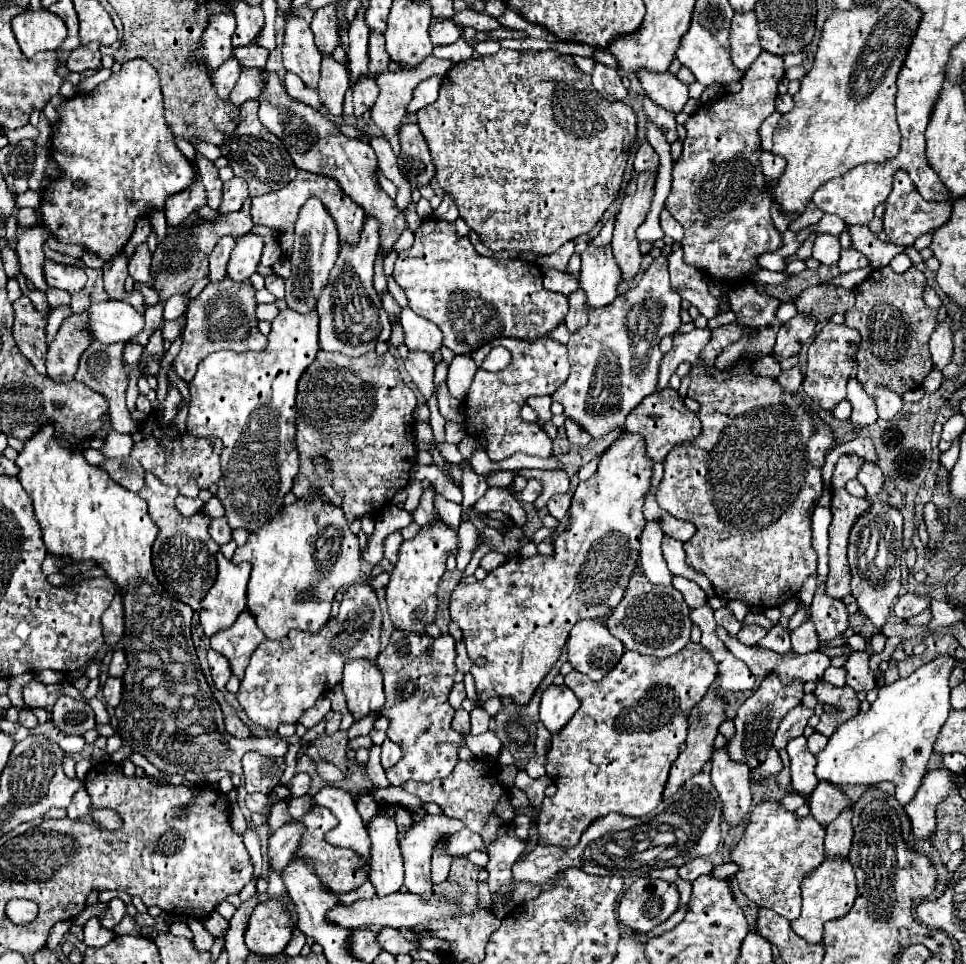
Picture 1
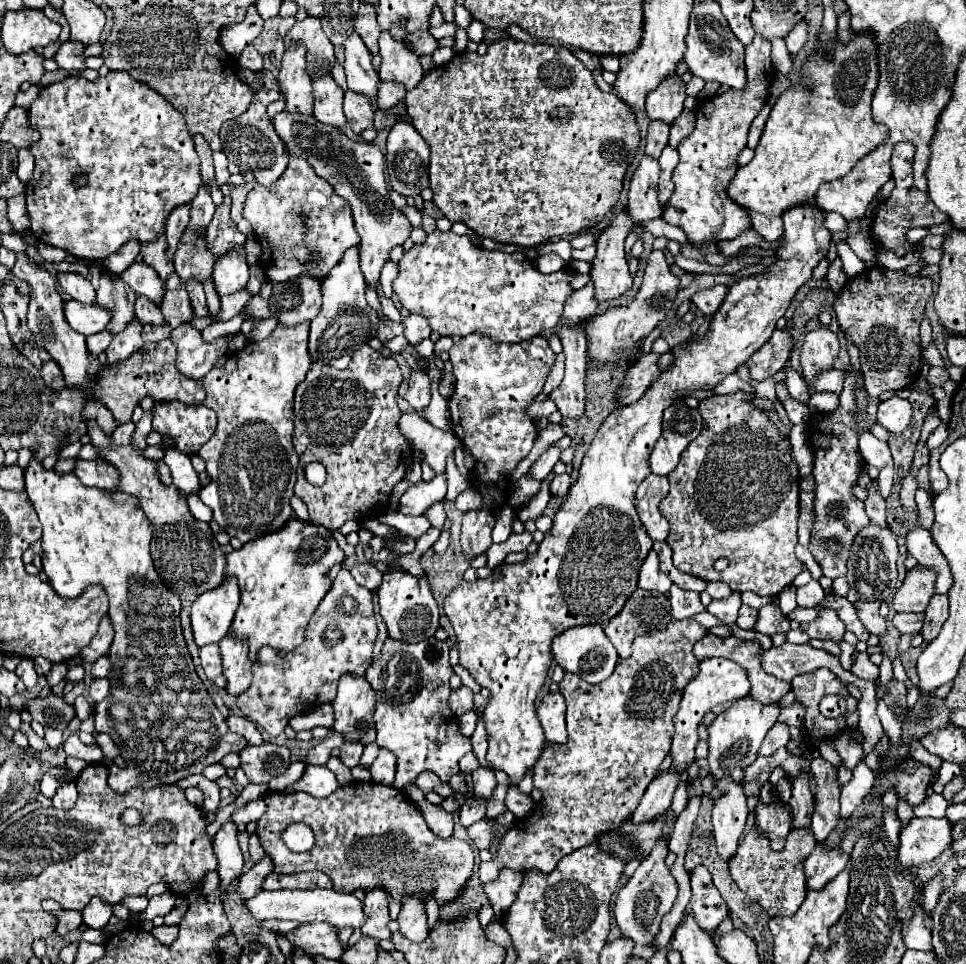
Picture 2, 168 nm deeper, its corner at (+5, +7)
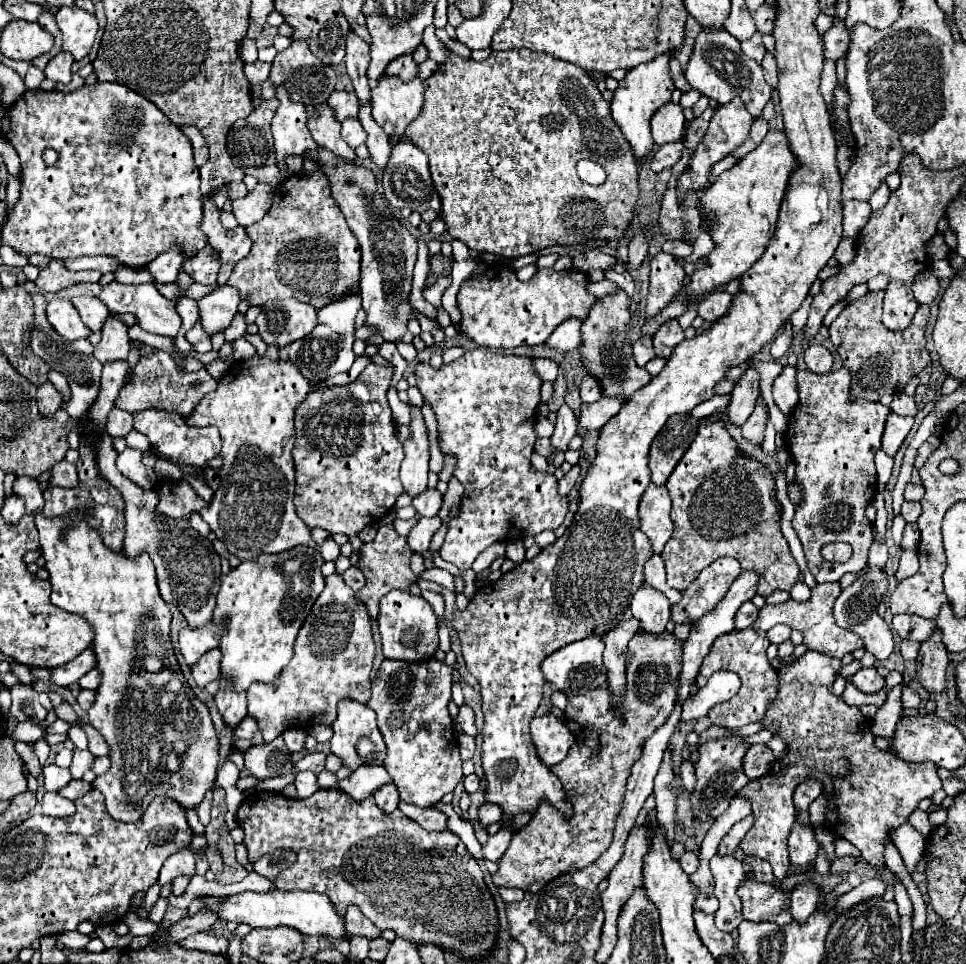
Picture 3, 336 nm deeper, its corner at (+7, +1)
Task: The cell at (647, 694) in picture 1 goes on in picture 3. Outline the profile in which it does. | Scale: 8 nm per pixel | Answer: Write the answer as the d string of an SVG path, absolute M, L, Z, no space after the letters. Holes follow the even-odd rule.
M668 631L664 635L636 633L628 643L626 657L628 687L624 707L610 709L610 693L606 687L568 699L564 715L576 743L566 759L552 765L550 771L560 779L572 803L576 803L576 815L564 823L552 807L544 807L536 819L530 819L530 823L514 833L504 859L498 863L498 873L492 875L494 885L536 893L552 879L588 867L610 847L628 771L636 755L640 755L640 743L668 719L676 703L682 643Z

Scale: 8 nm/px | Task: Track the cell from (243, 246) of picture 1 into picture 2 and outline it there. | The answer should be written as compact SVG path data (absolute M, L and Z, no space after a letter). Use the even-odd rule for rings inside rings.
M244 245L230 249L222 257L216 259L214 273L212 273L214 285L218 295L234 293L248 283L248 263L246 263L246 249Z

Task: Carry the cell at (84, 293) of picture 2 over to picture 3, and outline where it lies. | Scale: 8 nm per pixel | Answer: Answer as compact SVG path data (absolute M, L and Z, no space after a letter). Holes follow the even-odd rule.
M74 297L72 303L78 309L84 325L90 331L98 331L104 325L106 317L110 315L108 309L104 307L104 303L100 303L98 297Z

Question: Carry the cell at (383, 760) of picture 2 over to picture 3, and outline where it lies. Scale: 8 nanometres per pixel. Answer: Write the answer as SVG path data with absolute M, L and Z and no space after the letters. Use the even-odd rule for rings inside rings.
M392 783L390 785L384 785L382 789L378 789L376 795L374 795L374 799L376 799L376 805L384 813L392 813L398 807L398 803L400 803L400 795L396 791L396 785L392 785Z

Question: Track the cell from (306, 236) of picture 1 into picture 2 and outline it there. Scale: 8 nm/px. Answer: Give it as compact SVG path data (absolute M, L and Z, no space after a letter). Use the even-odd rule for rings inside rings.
M302 273L292 281L278 283L274 285L274 293L268 303L282 325L292 327L302 321L312 321L322 309L320 279L310 273Z

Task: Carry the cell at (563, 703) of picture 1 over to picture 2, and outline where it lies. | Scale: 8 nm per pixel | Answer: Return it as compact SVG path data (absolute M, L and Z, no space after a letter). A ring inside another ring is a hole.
M560 691L548 693L536 711L546 739L550 743L566 743L568 735L566 735L566 723L564 723L564 715L566 715L564 695Z

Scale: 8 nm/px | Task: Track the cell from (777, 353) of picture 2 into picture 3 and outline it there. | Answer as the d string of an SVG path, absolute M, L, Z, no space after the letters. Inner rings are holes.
M746 369L740 383L730 393L730 405L726 409L730 423L736 427L742 427L746 419L752 415L758 397L760 397L758 373L754 369Z

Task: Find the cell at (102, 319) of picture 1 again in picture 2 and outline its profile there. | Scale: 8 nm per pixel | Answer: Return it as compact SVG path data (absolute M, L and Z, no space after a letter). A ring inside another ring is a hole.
M66 301L64 305L66 321L70 327L82 335L94 335L108 327L112 319L112 311L98 305L98 303L80 303L80 301Z

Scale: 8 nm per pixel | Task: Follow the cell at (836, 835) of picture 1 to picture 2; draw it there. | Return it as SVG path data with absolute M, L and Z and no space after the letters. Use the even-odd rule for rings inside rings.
M818 843L810 857L804 861L808 889L822 889L848 865L848 861L850 857L840 847L828 847L826 843Z

